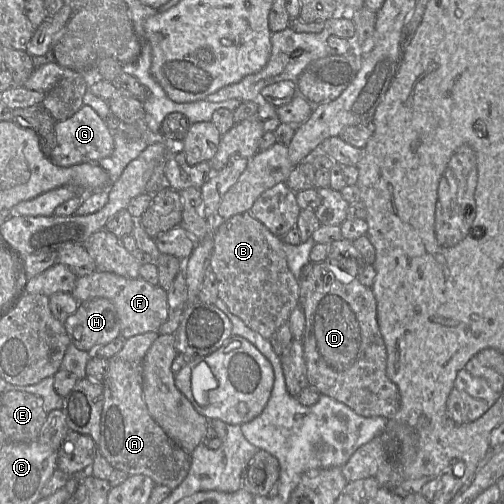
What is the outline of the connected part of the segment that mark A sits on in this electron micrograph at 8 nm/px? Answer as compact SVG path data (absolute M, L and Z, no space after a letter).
M147 332L127 338L123 348L109 358L109 370L104 380L104 404L100 421L98 453L116 469L128 475L145 475L155 484L175 489L186 478L190 469L190 453L176 444L150 415L143 398L143 361L147 351L158 338L158 332Z

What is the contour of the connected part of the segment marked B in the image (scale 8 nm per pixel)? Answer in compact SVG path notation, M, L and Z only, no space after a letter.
M249 212L234 215L216 223L209 268L212 269L217 279L218 298L247 327L265 339L270 339L280 325L288 322L290 313L298 306L299 284L288 268L281 238L272 234Z

